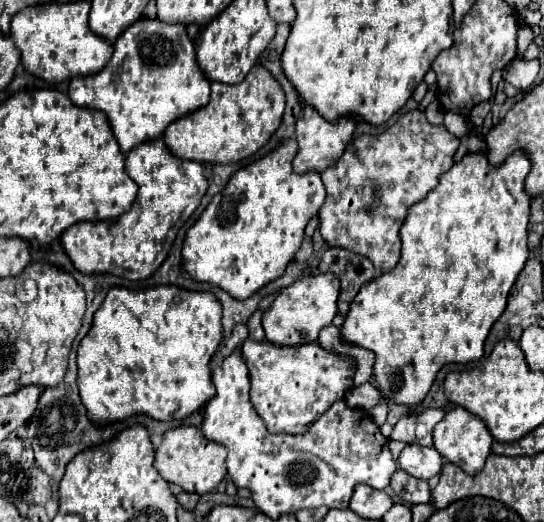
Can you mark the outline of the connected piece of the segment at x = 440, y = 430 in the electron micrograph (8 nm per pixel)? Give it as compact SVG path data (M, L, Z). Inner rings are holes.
M454 406L454 408L450 408L446 412L446 416L436 424L432 436L434 436L434 448L448 462L460 466L466 474L472 474L472 476L478 474L484 468L484 462L486 462L488 454L492 452L490 446L494 442L492 434L486 428L486 424L478 416L474 416L472 412L468 412L468 410L460 408L460 406Z

